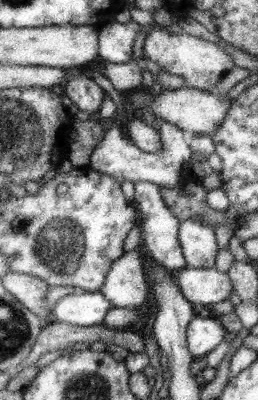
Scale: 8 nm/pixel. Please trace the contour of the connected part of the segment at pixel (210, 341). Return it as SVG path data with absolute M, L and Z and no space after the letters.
M193 316L186 331L186 347L193 357L206 356L224 342L226 330L218 316Z

